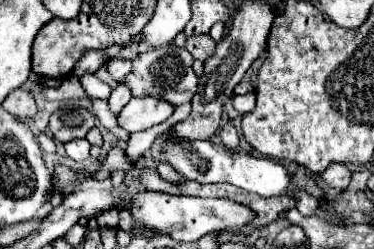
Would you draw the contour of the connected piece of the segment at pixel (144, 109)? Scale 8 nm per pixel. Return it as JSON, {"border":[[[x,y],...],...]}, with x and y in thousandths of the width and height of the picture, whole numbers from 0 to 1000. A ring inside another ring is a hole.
{"border":[[[377,386],[345,402],[345,418],[318,450],[313,490],[340,530],[372,530],[441,490],[463,450],[468,426],[457,410],[404,394],[404,386]]]}

